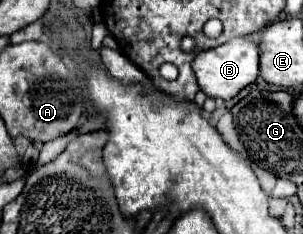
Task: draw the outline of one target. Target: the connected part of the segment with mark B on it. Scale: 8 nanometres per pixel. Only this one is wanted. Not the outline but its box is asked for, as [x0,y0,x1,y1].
[193,37,259,101]

